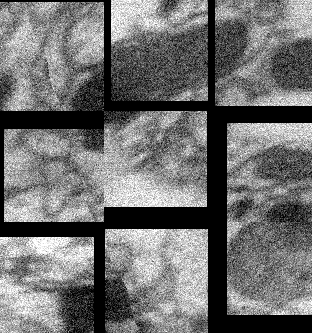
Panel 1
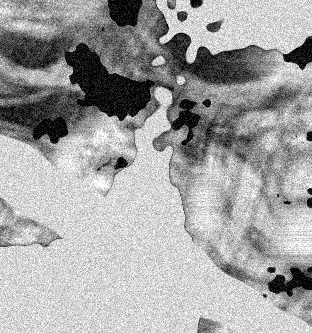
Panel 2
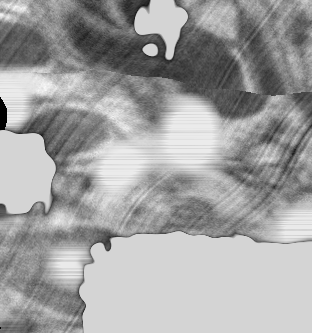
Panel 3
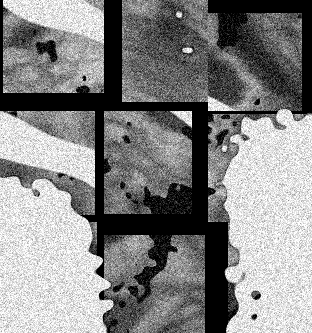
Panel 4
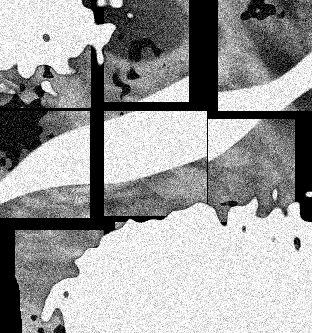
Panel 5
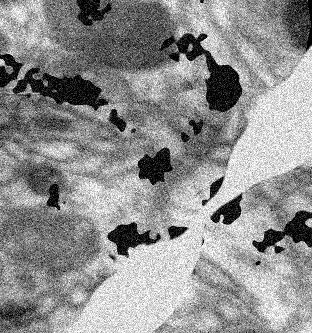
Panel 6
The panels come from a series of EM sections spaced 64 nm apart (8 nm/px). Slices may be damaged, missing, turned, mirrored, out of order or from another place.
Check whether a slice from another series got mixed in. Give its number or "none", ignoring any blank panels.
none

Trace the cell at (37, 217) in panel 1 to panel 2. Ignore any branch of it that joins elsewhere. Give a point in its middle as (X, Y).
(303, 179)

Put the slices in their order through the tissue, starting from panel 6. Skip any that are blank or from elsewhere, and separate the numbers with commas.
6, 1, 5, 3, 4, 2

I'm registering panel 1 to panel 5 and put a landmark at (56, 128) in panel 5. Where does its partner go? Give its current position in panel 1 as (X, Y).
(269, 165)

